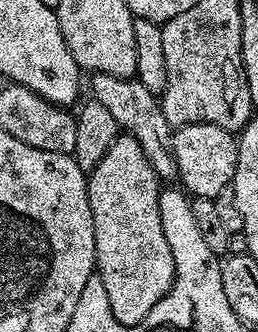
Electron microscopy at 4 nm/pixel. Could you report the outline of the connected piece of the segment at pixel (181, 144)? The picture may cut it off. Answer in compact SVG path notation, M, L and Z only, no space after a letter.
M205 121L175 128L172 136L177 180L187 194L213 199L220 191L231 188L238 162L238 142L231 130L209 125Z

